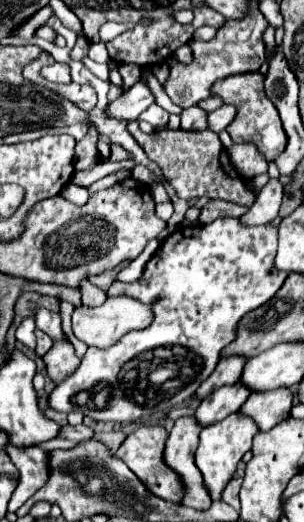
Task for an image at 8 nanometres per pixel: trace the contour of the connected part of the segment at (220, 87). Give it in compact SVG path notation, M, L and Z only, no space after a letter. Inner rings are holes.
M260 71L254 73L242 73L242 75L230 75L224 79L218 79L210 93L214 97L220 97L226 105L236 105L236 117L234 121L226 127L234 143L254 143L258 151L266 157L266 161L274 161L284 151L286 145L286 133L280 125L280 115L274 109L274 103L266 97L264 91L264 79L266 75Z

